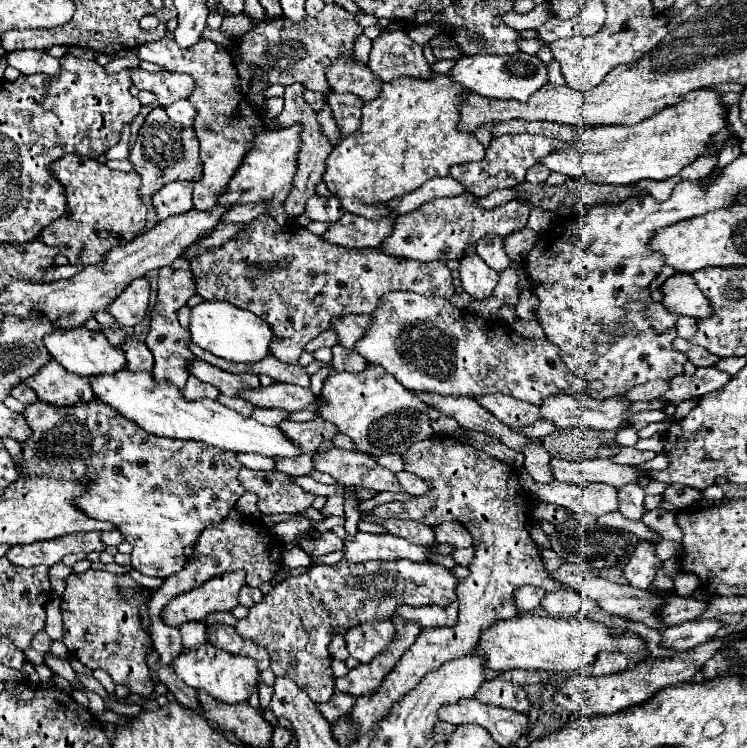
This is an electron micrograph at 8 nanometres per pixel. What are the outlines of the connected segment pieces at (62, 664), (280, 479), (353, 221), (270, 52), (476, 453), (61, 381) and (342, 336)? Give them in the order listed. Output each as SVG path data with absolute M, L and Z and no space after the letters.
M47 652L47 654L43 656L43 664L45 664L53 674L57 674L57 676L61 676L61 678L69 680L73 686L77 686L79 690L83 690L83 686L79 684L77 676L75 676L75 670L71 668L71 664L69 664L65 658L57 658L55 654Z
M241 468L239 482L247 492L257 494L257 506L263 514L297 514L307 510L315 500L313 494L291 484L287 474L275 470L257 472Z
M343 214L337 222L329 224L323 240L343 248L375 248L391 234L395 220L367 220L361 216Z
M325 4L325 8L317 16L305 16L301 22L291 22L289 18L261 20L261 24L253 26L241 38L233 40L233 46L237 48L245 64L259 68L259 72L251 78L253 82L283 86L301 82L309 90L329 92L323 76L325 66L329 66L337 56L345 56L345 52L351 52L353 42L359 34L361 28L357 26L353 14L337 4Z
M435 434L427 440L419 440L417 444L413 444L413 448L409 448L409 452L403 454L403 462L405 462L405 470L413 472L415 476L419 476L421 480L431 484L431 490L425 492L423 496L413 496L411 500L403 500L403 502L387 502L381 506L373 508L373 514L379 518L407 518L407 520L417 520L423 522L427 526L437 526L443 520L453 520L463 524L471 536L473 536L473 548L475 548L475 556L469 564L469 576L459 580L457 584L457 600L459 600L459 622L451 628L429 628L429 630L421 630L419 638L415 640L415 644L401 656L401 660L397 662L397 666L383 678L383 682L379 684L377 692L365 694L361 698L355 700L355 706L351 710L353 720L357 720L361 724L361 732L369 730L381 716L385 716L385 712L389 712L389 708L399 702L405 694L409 694L409 690L413 690L419 680L437 670L441 664L449 662L449 660L457 660L465 654L471 652L471 648L477 644L483 628L499 622L499 620L507 620L515 616L515 600L513 600L513 592L517 586L523 584L533 584L533 586L541 586L547 592L549 590L557 590L557 582L553 578L549 578L537 544L531 540L525 524L527 524L527 500L529 494L523 490L523 486L519 484L519 478L515 474L513 468L509 468L507 464L499 462L497 458L469 446L463 444L461 440L453 438L453 436L445 436L445 434Z
M49 360L45 368L29 376L25 384L37 394L37 398L49 404L57 404L57 406L69 406L69 404L93 400L89 378L81 378L77 374L67 372L55 360Z
M341 316L331 320L331 328L337 332L337 342L343 348L353 350L353 344L365 334L365 328L369 328L371 316Z

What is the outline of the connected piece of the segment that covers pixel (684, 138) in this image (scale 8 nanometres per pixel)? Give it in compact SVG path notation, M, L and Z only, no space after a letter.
M703 88L689 92L679 104L663 108L659 114L635 124L633 128L569 128L567 124L509 120L505 124L497 124L493 134L527 132L563 140L569 148L555 150L541 160L547 170L563 172L595 184L635 184L645 178L667 180L675 176L681 168L701 156L709 138L725 126L729 126L727 110L719 104L719 94Z

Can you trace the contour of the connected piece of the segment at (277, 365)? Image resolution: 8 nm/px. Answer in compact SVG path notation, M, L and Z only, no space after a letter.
M189 342L189 350L193 352L195 358L217 366L225 372L233 372L233 374L243 374L243 372L251 372L251 374L267 374L271 376L275 382L283 382L283 384L297 384L303 388L309 388L309 374L301 364L287 364L287 362L279 362L273 356L265 356L259 362L253 364L233 364L229 360L221 360L217 356L213 356L211 352L205 352L203 348L197 348L197 344Z

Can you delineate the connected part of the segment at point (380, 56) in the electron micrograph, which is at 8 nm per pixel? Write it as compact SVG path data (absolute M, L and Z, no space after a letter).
M403 30L383 32L379 38L375 38L367 66L383 82L391 82L403 75L421 80L429 80L429 76L433 76L423 48Z

